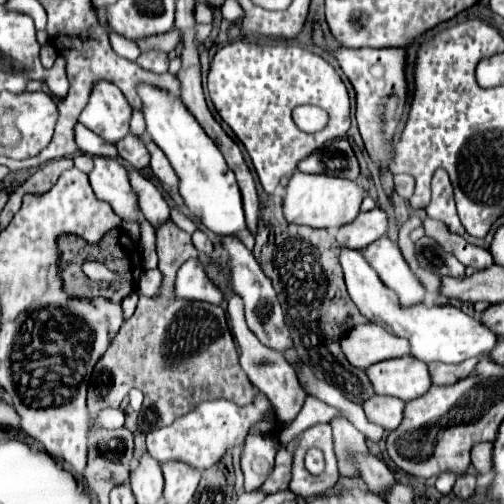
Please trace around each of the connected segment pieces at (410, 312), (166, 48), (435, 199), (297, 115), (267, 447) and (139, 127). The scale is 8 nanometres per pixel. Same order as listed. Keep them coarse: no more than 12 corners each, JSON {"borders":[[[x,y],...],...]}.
{"borders":[[[343,250],[351,300],[421,362],[491,352],[497,334],[445,304],[401,306],[359,250]],[[181,30],[139,40],[139,48],[169,54],[181,42]],[[445,170],[435,172],[429,218],[445,222],[469,244],[489,248],[493,234],[473,238],[459,222],[453,188]],[[297,106],[295,124],[317,132],[327,124],[327,112],[319,106]],[[247,435],[240,458],[246,492],[271,474],[271,436]],[[133,112],[131,134],[145,138],[145,122],[141,112]]]}

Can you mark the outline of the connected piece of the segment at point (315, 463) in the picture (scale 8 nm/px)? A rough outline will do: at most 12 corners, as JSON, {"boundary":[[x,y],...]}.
{"boundary":[[311,448],[305,454],[305,468],[311,474],[323,472],[321,450]]}

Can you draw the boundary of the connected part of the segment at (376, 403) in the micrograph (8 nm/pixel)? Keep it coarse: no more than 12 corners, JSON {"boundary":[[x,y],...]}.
{"boundary":[[393,396],[363,402],[367,420],[385,430],[401,424],[405,402]]}

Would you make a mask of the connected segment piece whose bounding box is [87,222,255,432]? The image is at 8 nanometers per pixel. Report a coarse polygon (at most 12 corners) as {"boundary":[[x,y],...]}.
{"boundary":[[157,230],[157,298],[139,298],[97,362],[87,410],[145,394],[143,432],[207,400],[245,406],[223,308],[173,298],[199,254]]}

